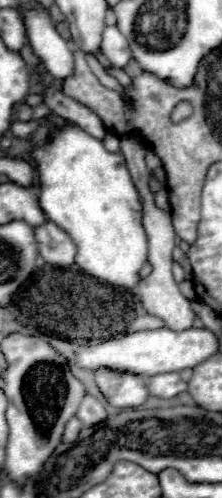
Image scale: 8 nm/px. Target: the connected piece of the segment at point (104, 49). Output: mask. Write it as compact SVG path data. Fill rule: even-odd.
M105 27L101 39L101 53L109 59L113 67L125 67L131 59L129 43L125 41L123 33L117 27Z

